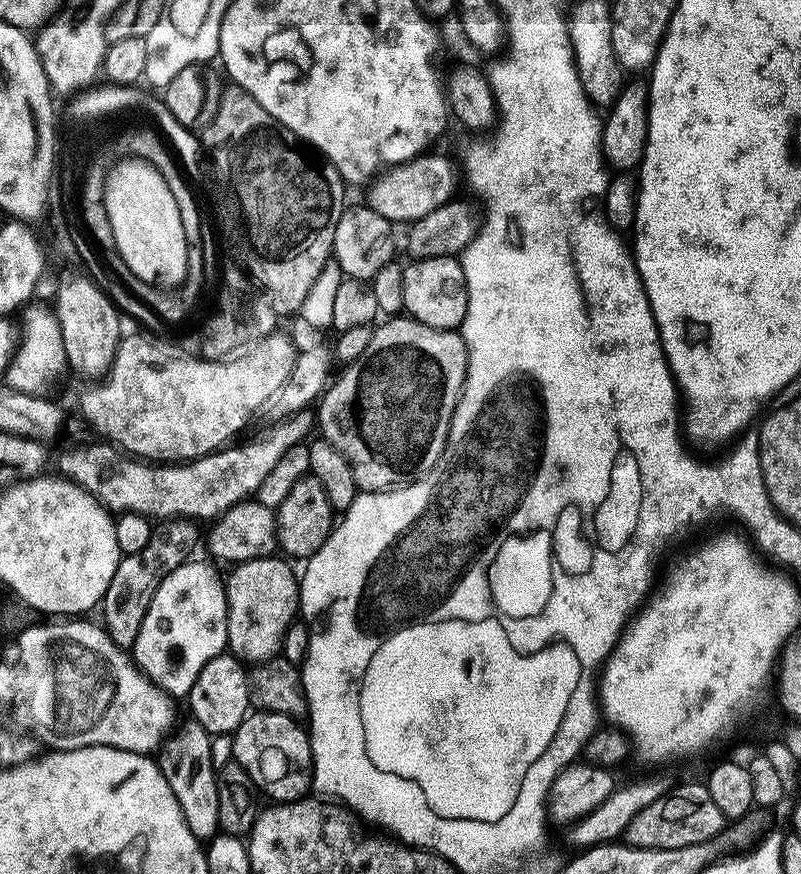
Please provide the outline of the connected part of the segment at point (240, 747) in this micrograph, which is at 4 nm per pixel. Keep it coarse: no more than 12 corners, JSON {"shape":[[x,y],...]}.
{"shape":[[252,710],[231,759],[263,795],[312,788],[312,742],[295,716]]}

